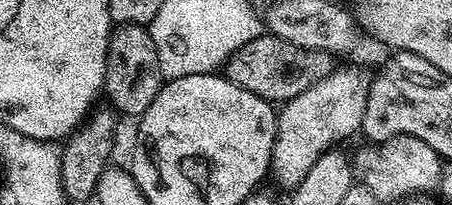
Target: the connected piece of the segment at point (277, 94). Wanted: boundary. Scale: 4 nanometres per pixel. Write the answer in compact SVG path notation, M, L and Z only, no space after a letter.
M267 31L262 37L249 39L249 43L237 47L237 51L229 55L225 76L229 83L245 87L245 91L253 91L272 103L282 103L301 95L301 91L309 91L313 83L325 79L325 75L329 75L336 65L336 58L325 51L309 51L305 47L297 47L297 43L289 43Z

